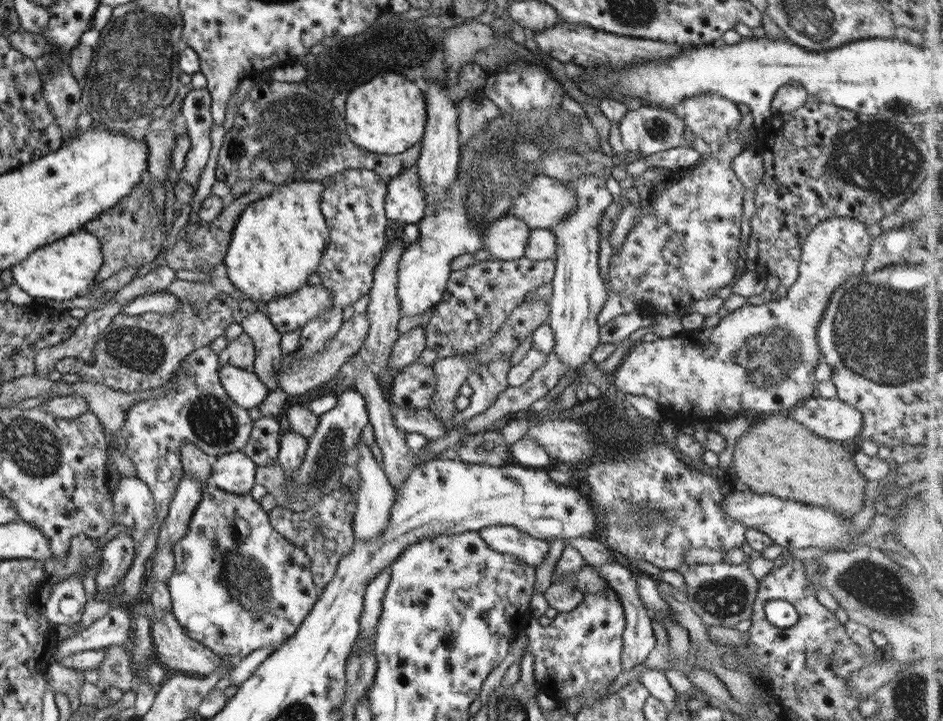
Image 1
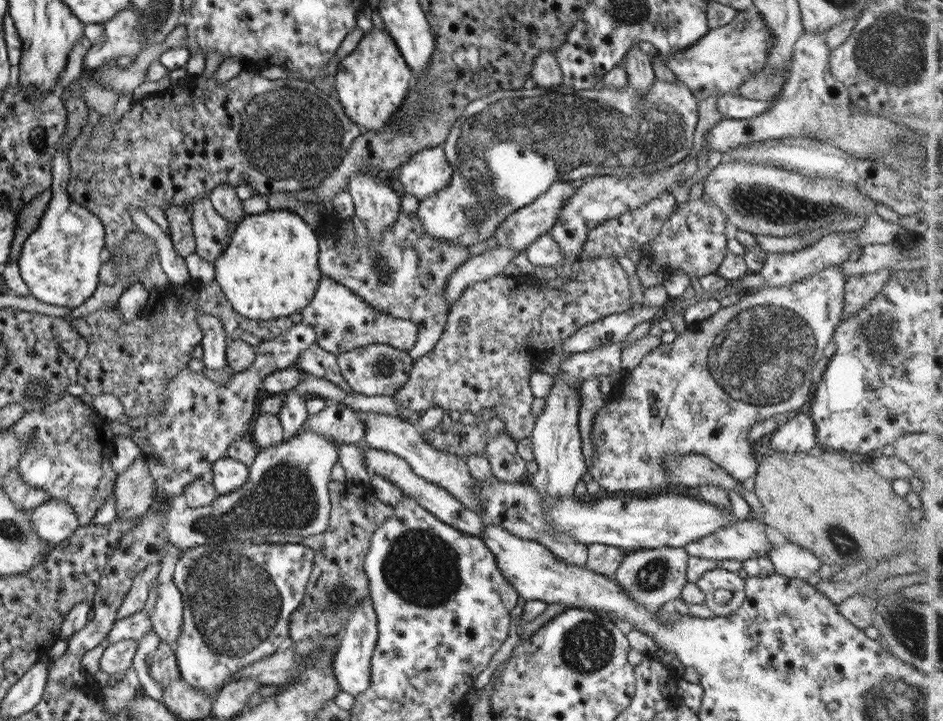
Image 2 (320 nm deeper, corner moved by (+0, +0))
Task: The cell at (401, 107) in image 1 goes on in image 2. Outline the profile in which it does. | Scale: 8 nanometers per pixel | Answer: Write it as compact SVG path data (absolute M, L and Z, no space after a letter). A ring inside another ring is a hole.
M373 26L362 35L353 52L338 62L333 78L334 92L347 118L365 130L380 132L403 104L413 74L390 36Z

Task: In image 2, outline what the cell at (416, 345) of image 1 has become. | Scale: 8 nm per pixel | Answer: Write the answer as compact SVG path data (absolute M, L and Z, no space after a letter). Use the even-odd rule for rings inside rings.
M366 344L336 354L340 374L353 393L365 396L392 396L407 382L412 359L407 351L397 350L388 344Z

